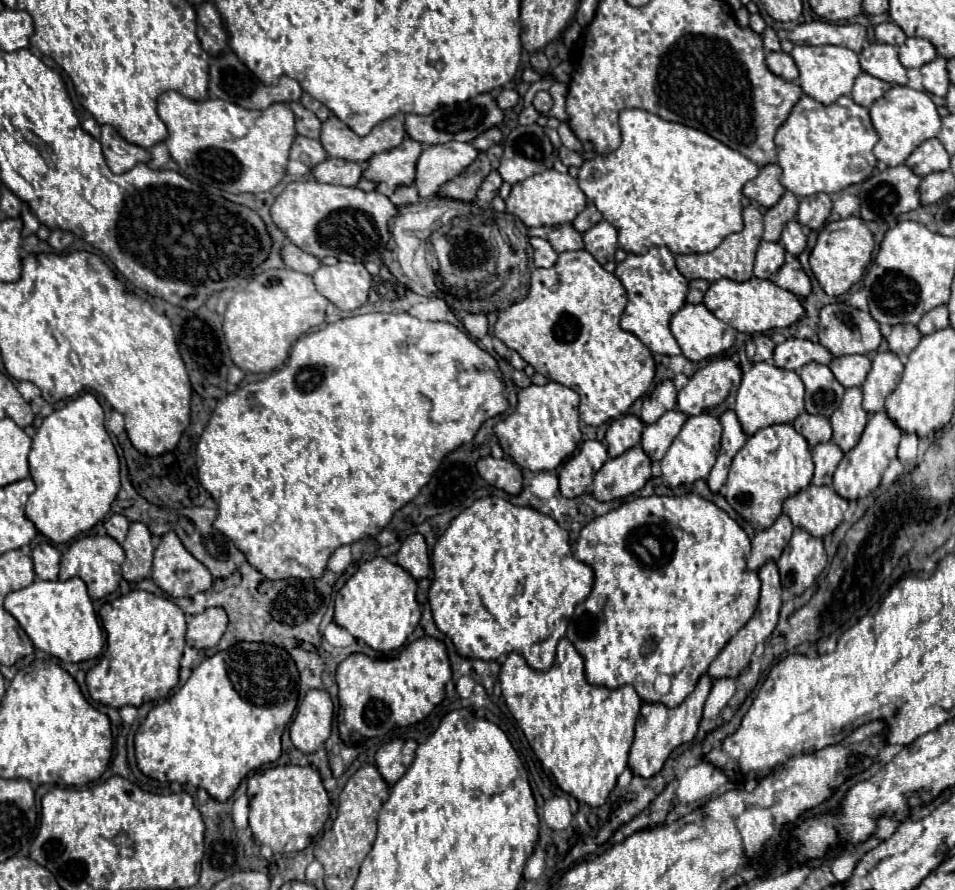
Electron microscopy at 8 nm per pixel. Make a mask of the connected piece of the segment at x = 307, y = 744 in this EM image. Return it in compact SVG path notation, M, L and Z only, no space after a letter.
M311 689L291 723L291 741L303 753L315 753L331 735L333 701L327 691Z

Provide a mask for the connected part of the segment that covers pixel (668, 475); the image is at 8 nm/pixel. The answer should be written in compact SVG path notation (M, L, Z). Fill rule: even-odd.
M699 413L699 415L691 415L681 433L675 437L675 441L671 443L671 447L667 449L665 457L661 459L661 479L667 487L679 487L685 483L695 483L697 479L705 479L711 471L711 467L715 465L715 457L719 451L719 443L721 443L721 423L717 417L713 417L711 413Z

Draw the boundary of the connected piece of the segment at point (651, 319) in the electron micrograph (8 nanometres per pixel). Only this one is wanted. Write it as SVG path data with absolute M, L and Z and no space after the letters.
M651 247L649 253L645 253L645 255L627 255L625 261L617 263L615 277L623 283L623 287L627 291L627 307L625 307L623 317L621 317L621 329L625 329L625 331L633 333L635 337L639 337L639 341L651 353L659 353L659 355L679 355L681 349L679 349L677 341L673 339L673 335L669 331L669 319L685 303L685 297L687 297L687 279L677 271L673 253L667 247Z

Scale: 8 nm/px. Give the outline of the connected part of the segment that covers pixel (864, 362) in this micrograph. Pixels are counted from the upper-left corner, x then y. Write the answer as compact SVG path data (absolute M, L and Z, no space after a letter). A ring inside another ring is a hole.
M843 355L835 357L829 367L833 369L833 375L837 377L837 381L841 381L841 385L861 387L871 369L871 361L867 355Z

